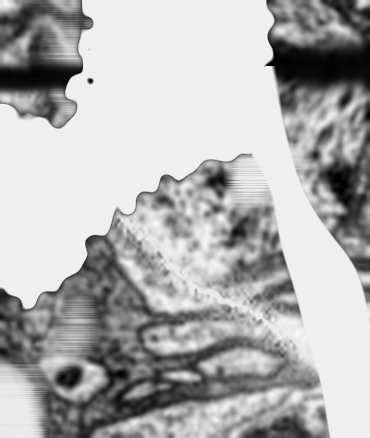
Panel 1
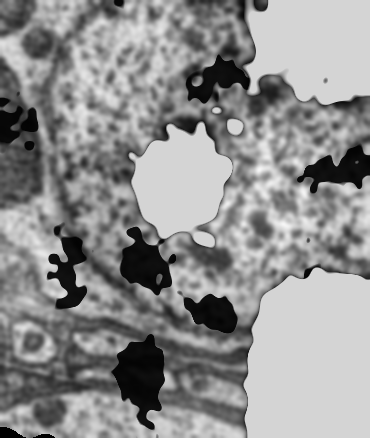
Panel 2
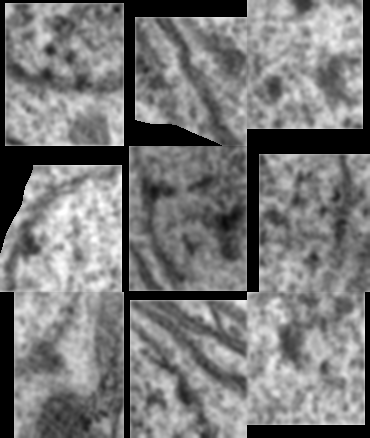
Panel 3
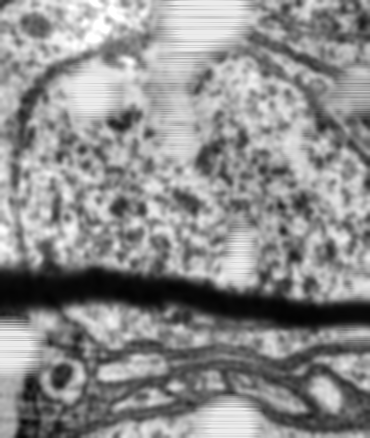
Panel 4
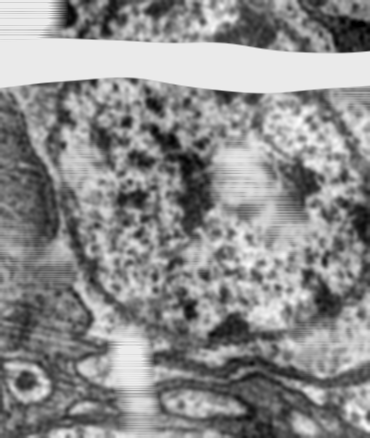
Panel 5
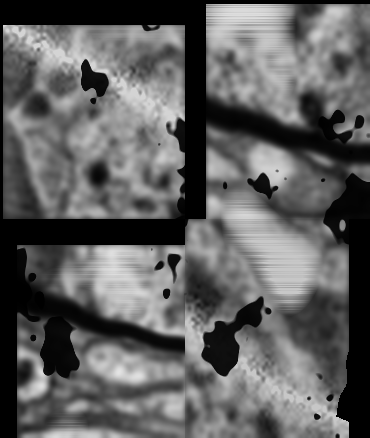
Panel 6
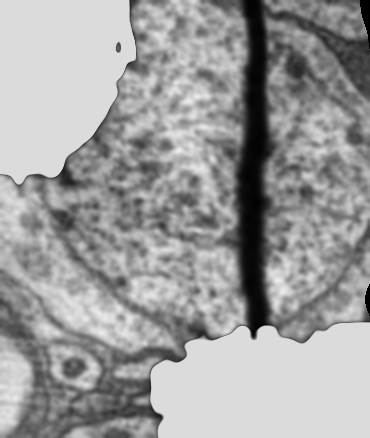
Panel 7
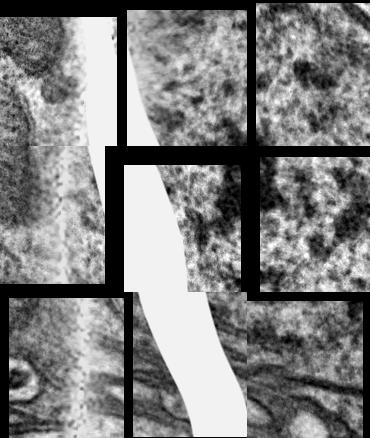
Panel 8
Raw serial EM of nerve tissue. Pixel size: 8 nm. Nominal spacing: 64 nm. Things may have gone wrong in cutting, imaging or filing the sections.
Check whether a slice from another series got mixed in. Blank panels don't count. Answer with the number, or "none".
none

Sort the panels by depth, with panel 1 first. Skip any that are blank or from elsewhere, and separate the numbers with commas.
1, 6, 5, 8, 2, 3, 4, 7

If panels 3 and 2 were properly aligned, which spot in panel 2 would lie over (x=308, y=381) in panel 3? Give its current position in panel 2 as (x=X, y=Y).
(x=169, y=110)

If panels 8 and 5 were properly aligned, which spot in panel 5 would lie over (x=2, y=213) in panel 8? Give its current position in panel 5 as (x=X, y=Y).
(x=12, y=231)

